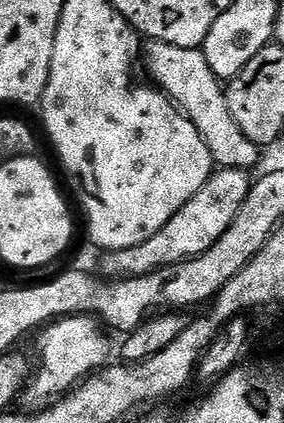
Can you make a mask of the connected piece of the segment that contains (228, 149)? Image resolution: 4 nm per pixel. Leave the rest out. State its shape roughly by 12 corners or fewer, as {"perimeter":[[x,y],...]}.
{"perimeter":[[144,45],[150,81],[197,127],[217,168],[256,169],[201,48]]}

